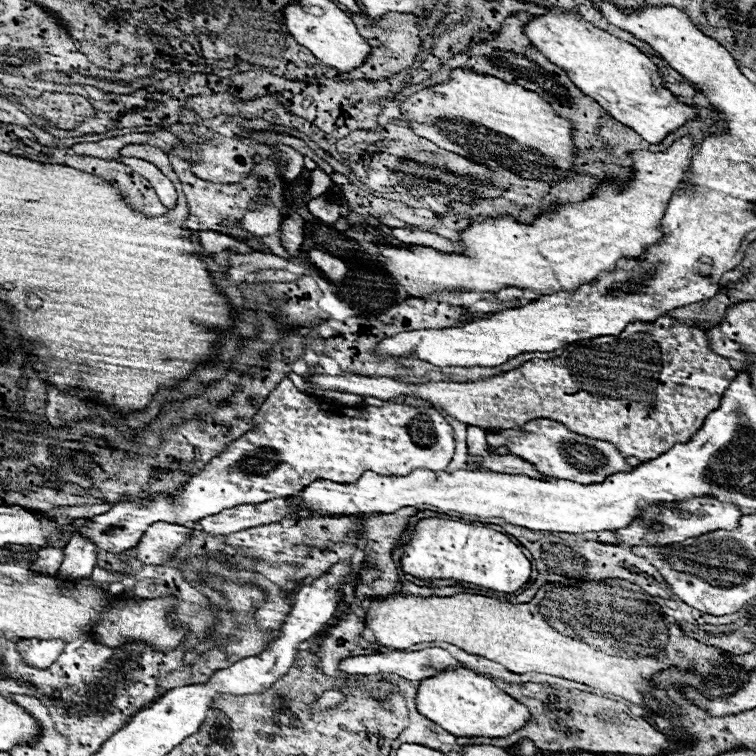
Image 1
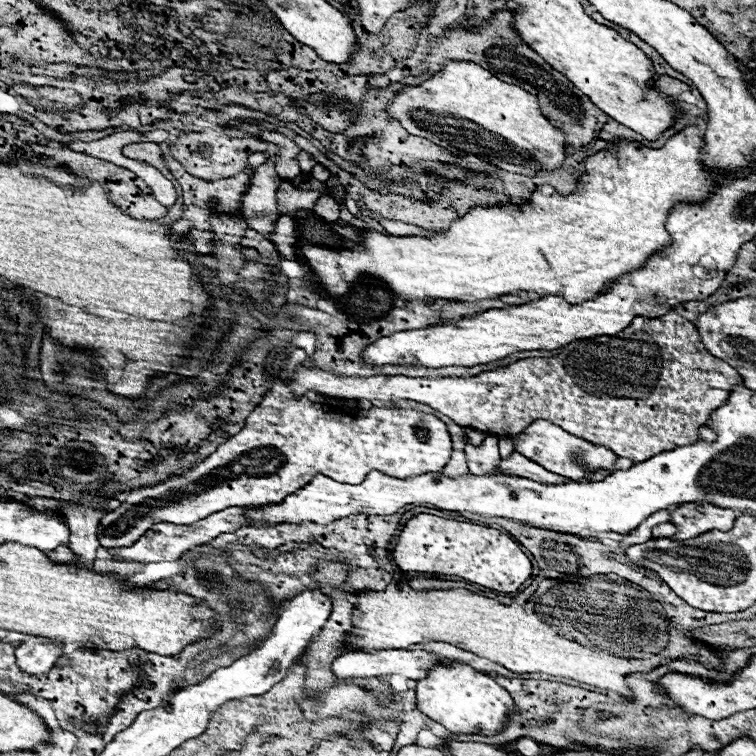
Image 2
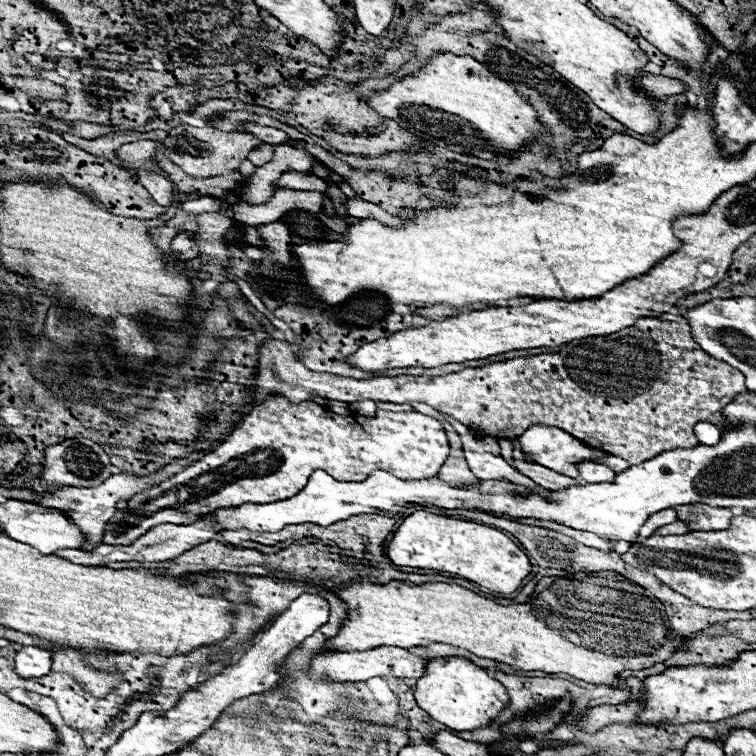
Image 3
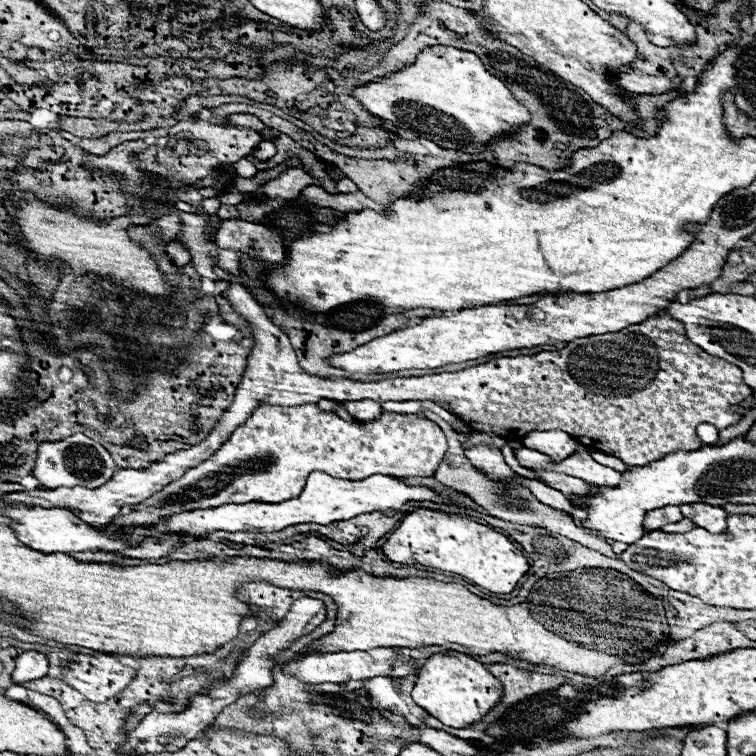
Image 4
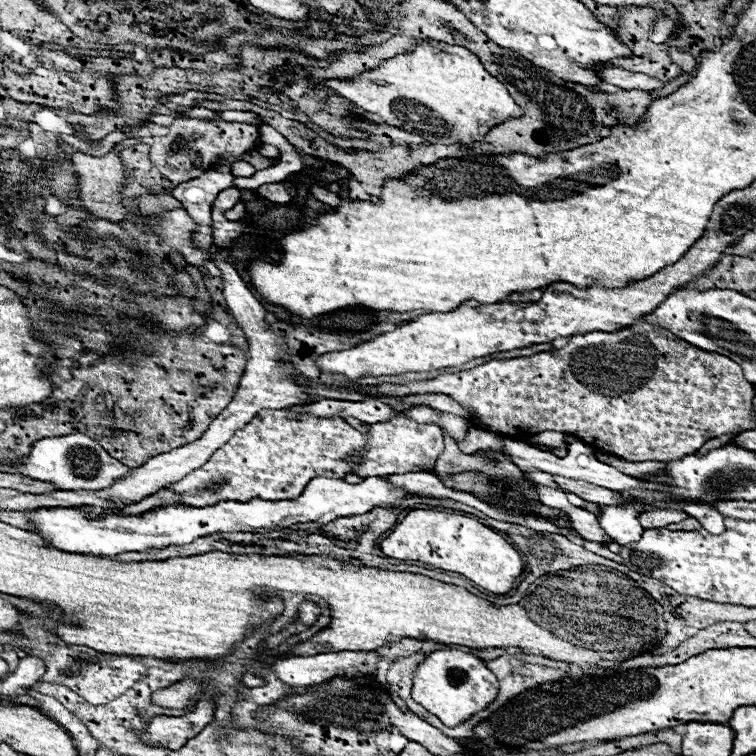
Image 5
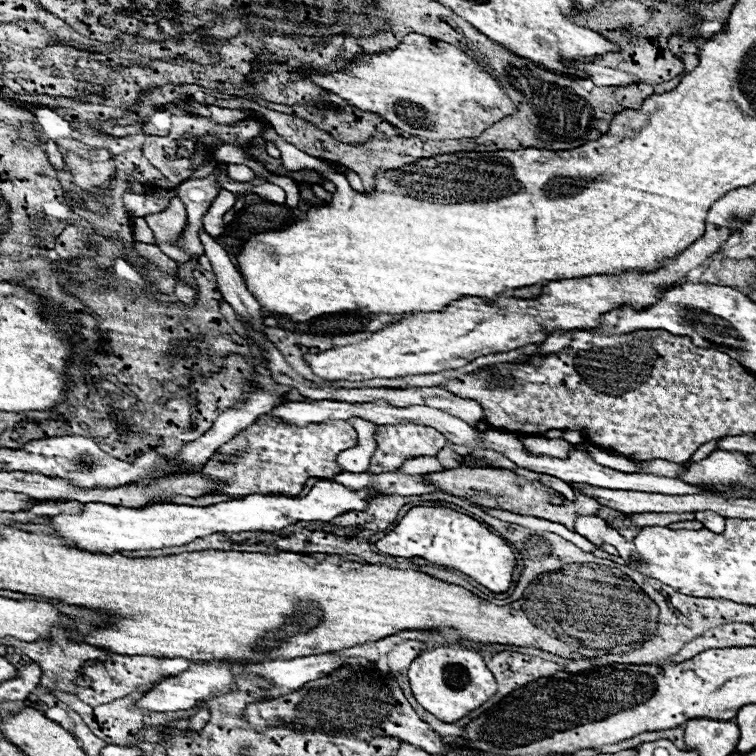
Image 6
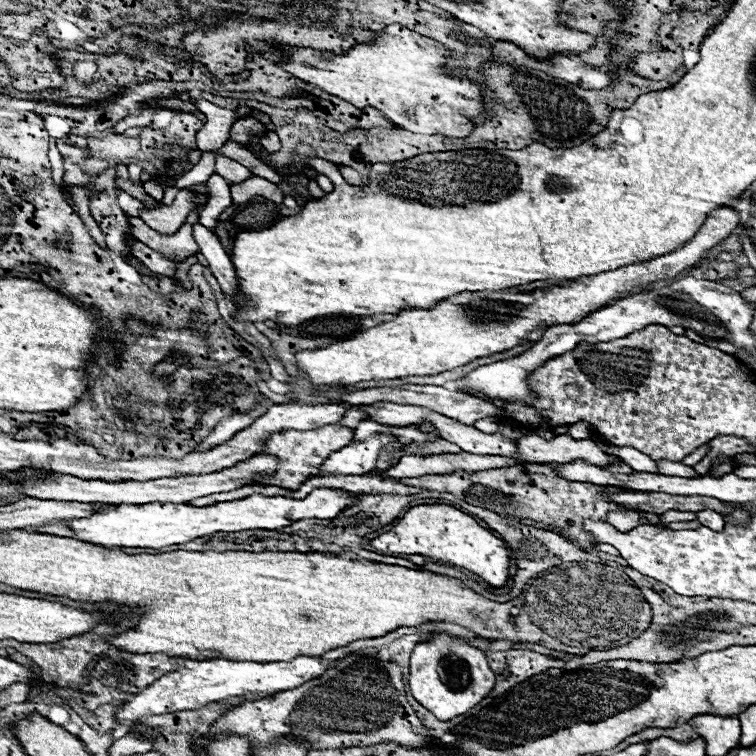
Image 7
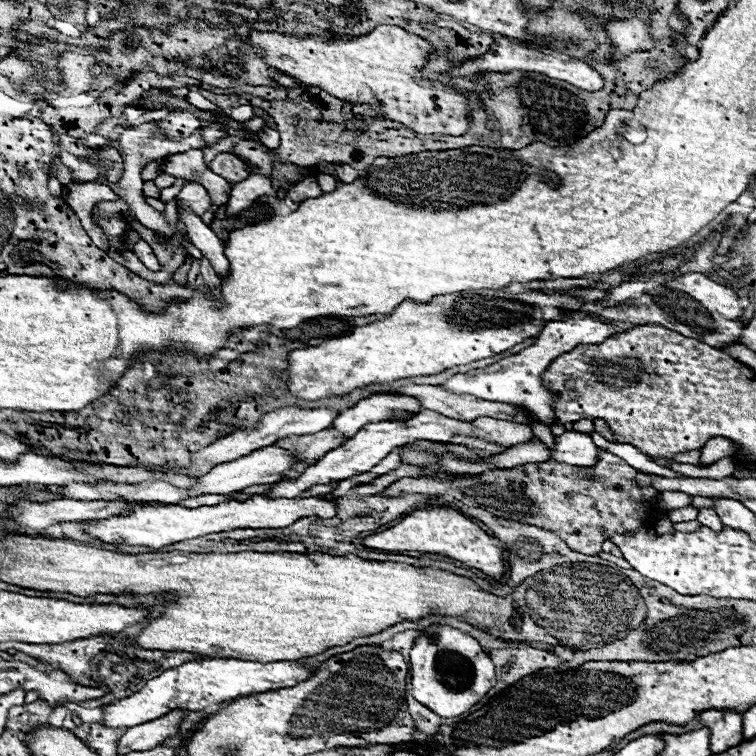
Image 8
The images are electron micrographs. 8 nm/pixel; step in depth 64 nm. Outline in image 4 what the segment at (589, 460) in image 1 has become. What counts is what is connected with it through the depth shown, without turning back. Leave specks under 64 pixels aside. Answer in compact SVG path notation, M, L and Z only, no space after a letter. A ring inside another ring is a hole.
M532 430L522 438L522 444L530 450L546 454L552 462L562 462L580 446L580 442L576 442L570 434L564 434L562 430Z

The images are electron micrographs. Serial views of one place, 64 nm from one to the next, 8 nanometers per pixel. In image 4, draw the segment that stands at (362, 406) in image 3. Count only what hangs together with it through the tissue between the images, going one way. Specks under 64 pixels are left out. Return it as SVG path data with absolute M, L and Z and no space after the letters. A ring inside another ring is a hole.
M358 400L358 402L344 402L342 404L356 420L376 420L384 412L378 402L372 400Z

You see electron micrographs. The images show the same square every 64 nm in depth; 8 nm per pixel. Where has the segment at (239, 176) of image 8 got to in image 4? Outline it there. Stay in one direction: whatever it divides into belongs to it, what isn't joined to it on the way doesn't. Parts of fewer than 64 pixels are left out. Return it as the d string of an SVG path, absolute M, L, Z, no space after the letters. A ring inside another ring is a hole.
M246 158L236 162L236 166L234 166L234 174L242 176L242 178L252 178L252 174L256 174L256 172L258 172L256 166L250 160L246 160Z

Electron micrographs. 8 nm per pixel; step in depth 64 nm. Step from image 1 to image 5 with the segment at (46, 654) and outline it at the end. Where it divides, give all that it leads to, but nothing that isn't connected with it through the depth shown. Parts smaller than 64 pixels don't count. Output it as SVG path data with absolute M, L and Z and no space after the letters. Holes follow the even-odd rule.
M38 656L20 658L18 668L2 682L2 694L8 696L8 694L14 694L14 690L18 688L24 688L24 690L32 688L36 682L42 680L44 672L46 672L46 666Z

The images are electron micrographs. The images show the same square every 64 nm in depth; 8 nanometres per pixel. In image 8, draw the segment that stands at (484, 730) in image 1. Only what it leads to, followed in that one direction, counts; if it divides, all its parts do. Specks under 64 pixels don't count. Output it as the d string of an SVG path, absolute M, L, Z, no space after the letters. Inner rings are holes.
M430 626L410 650L410 676L414 698L440 718L454 718L478 704L496 684L492 660L480 644L450 626Z

